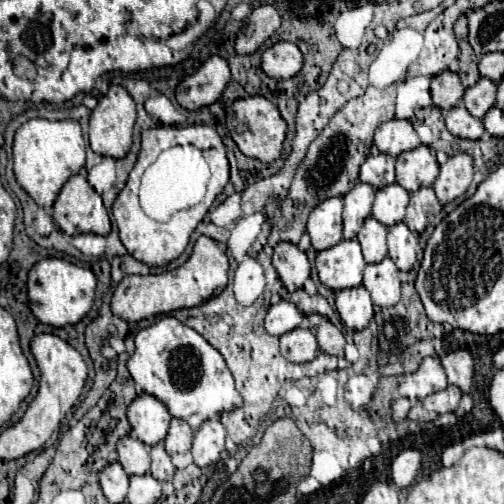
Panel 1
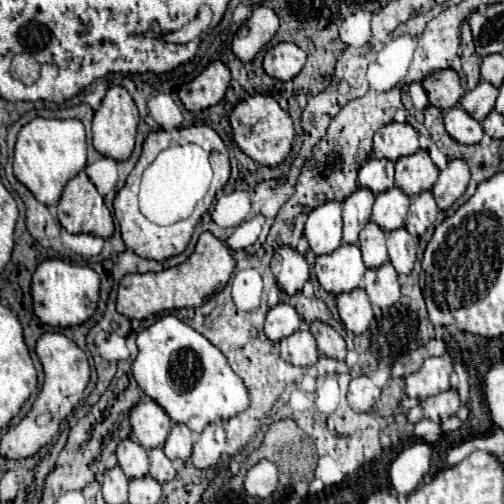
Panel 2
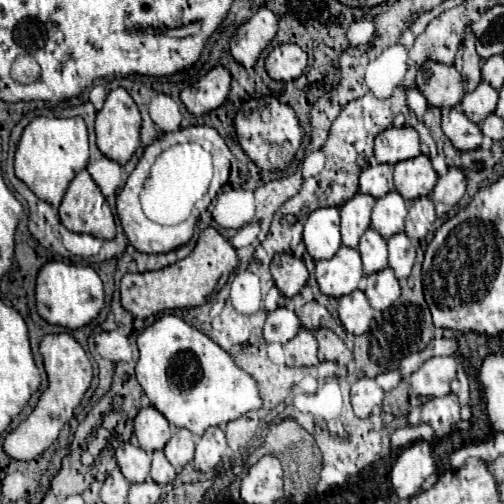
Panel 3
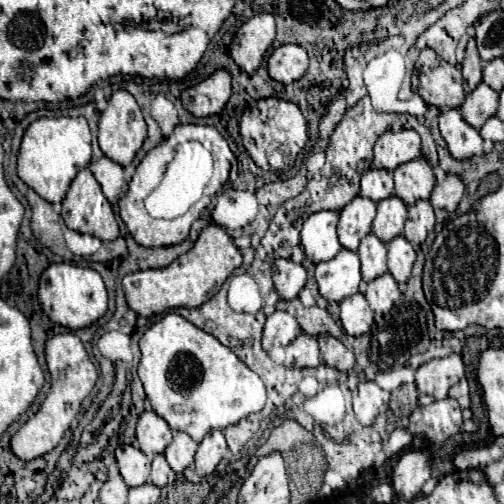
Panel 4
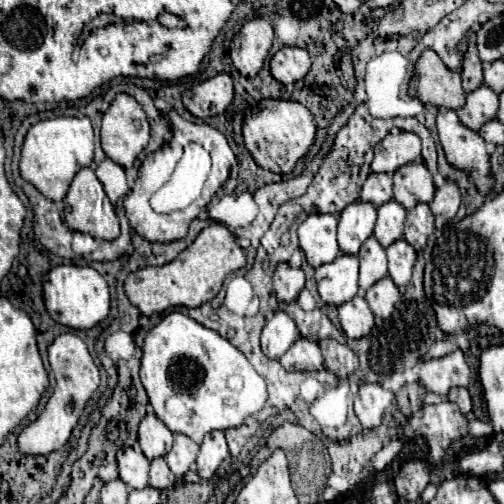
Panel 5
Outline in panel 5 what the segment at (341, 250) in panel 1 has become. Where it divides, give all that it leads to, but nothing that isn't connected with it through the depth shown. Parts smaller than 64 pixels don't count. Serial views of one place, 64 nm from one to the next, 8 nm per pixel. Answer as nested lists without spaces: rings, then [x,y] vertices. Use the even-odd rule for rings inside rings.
[[[340,254],[334,262],[316,268],[318,294],[322,302],[340,306],[358,294],[358,260],[354,254]]]

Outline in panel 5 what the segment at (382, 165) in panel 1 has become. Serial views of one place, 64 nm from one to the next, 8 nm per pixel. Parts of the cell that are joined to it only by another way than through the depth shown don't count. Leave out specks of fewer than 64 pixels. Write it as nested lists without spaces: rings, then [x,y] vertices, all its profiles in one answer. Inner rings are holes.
[[[382,172],[382,174],[370,174],[362,186],[360,198],[366,202],[372,202],[374,206],[380,206],[388,200],[392,200],[392,176]]]

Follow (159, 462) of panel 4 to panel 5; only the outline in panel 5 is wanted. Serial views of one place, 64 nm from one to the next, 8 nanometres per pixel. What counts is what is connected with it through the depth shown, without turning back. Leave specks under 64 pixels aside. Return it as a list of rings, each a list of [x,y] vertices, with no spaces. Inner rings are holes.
[[[156,458],[152,460],[152,468],[150,468],[150,486],[164,490],[164,488],[172,488],[176,482],[176,476],[170,472],[168,464],[164,462],[164,458]]]

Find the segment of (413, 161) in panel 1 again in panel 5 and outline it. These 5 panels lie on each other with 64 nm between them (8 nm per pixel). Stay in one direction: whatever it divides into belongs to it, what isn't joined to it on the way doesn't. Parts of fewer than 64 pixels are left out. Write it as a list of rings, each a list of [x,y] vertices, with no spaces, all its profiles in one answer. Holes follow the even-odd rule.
[[[424,162],[404,164],[394,172],[394,200],[406,210],[414,208],[418,202],[430,202],[434,198],[432,174]]]

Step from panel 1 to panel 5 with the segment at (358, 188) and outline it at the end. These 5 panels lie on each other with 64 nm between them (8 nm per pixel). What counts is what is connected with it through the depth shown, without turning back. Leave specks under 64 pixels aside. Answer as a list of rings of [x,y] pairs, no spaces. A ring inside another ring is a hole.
[[[356,200],[344,208],[338,218],[338,246],[346,254],[358,254],[360,244],[372,236],[376,222],[376,208],[368,202]]]

